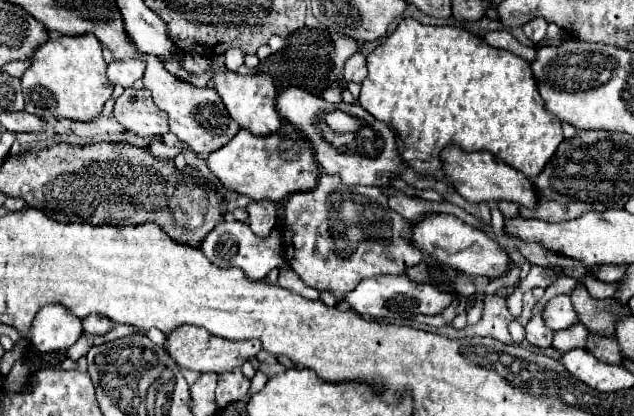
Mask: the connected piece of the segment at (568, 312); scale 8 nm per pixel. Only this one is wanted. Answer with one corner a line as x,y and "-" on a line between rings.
555,296
545,306
543,316
545,316
545,322
549,324
549,328
553,328
553,330
569,328
571,324
577,322
577,314
575,314
575,308
573,308
569,296

